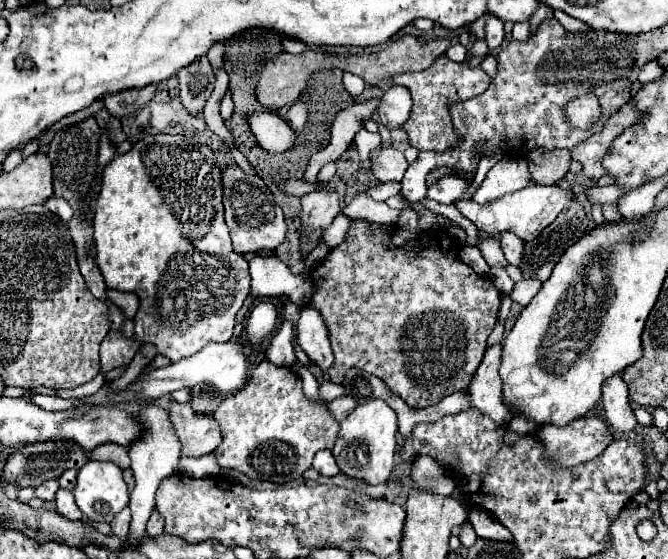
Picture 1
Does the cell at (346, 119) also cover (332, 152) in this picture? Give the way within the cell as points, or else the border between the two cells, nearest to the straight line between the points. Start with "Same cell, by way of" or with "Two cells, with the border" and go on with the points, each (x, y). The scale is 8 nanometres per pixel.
Same cell, by way of (333, 152)

